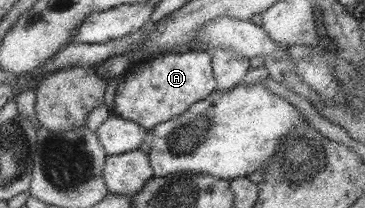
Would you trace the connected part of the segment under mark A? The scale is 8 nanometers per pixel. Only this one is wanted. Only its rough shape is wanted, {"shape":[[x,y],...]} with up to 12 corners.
{"shape":[[167,52],[118,79],[112,113],[147,130],[217,89],[211,52]]}

